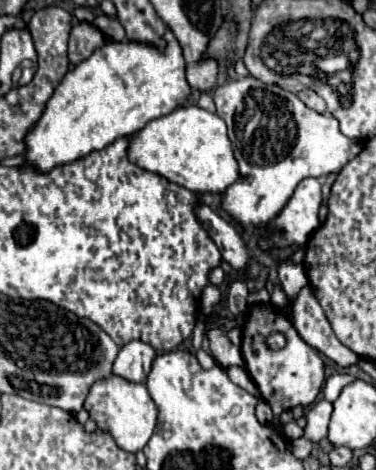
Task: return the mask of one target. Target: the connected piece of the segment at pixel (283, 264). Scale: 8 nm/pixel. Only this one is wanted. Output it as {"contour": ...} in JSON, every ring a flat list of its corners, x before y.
{"contour":[[290,258,278,262,278,278,280,278,280,284,290,300,294,300,294,294,298,294,298,290,308,284,304,266,294,264]]}

